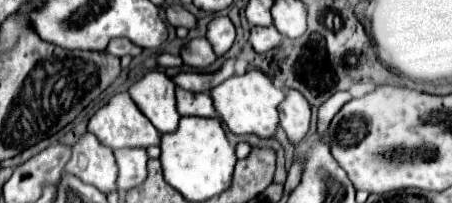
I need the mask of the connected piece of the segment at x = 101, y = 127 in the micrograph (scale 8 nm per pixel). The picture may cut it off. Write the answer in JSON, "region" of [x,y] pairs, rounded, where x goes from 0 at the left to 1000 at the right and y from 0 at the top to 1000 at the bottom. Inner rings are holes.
{"region":[[[263,458],[254,468],[232,527],[223,527],[201,586],[192,626],[232,724],[246,734],[281,734],[281,724],[334,724],[356,704],[356,655],[338,626],[338,606],[299,527],[299,498],[290,488],[285,458]]]}

